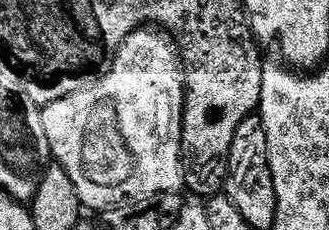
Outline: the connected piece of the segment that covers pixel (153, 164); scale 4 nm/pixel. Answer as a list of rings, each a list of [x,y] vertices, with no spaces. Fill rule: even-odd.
[[[144,26],[130,32],[111,59],[109,70],[81,90],[42,105],[41,126],[49,142],[51,160],[69,174],[84,209],[102,210],[120,204],[139,188],[140,197],[179,192],[184,187],[181,134],[183,133],[183,66],[172,39],[162,30]]]

